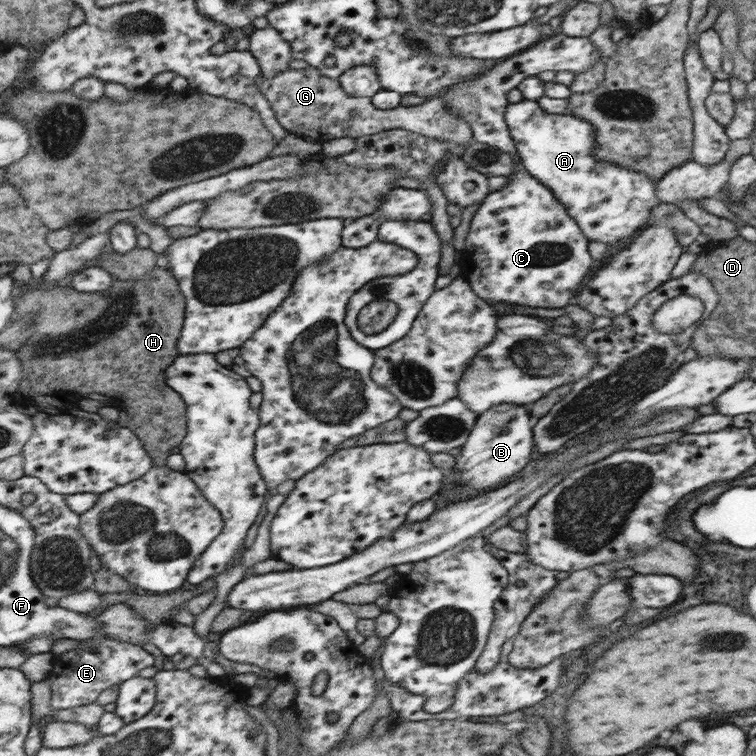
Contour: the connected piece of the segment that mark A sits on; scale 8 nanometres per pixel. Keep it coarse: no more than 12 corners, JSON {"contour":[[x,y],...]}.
{"contour":[[508,103],[526,170],[586,237],[618,250],[659,180],[600,161],[593,124]]}

